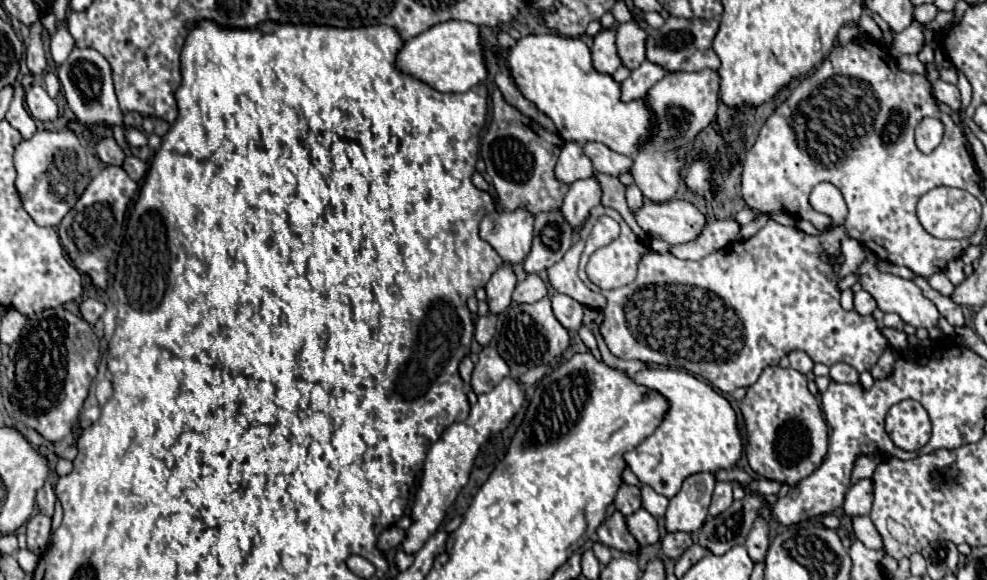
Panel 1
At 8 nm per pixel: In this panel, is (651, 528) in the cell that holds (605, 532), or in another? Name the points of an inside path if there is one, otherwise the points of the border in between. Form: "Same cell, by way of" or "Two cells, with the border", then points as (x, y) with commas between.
Two cells, with the border (626, 517), (626, 527), (629, 527), (629, 530), (633, 533), (634, 539), (637, 539), (637, 542), (640, 544), (640, 547)

